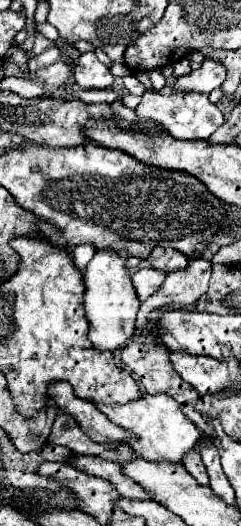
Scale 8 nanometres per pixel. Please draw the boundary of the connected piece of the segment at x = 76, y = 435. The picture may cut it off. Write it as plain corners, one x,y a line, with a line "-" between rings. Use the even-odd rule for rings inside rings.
58,412
56,420
52,424
48,442
66,446
74,454
90,454
90,456
100,456
104,460
116,460
116,462
128,462
128,456
134,454
128,446
120,446
118,450
112,450
112,452
106,450
104,446
100,446
98,442
88,438
70,414
62,414
62,412

